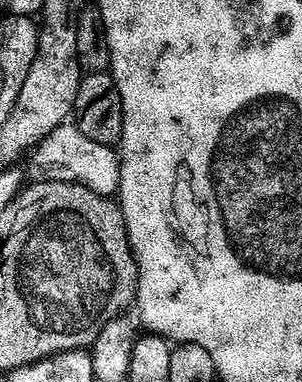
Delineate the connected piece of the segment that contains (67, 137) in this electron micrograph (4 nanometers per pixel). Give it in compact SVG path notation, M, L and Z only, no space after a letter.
M63 122L47 133L44 141L33 148L28 159L30 180L67 181L83 185L100 195L113 197L117 194L121 168L118 152L113 147L99 145L99 141L91 141L91 137L86 137L78 129L76 122Z

